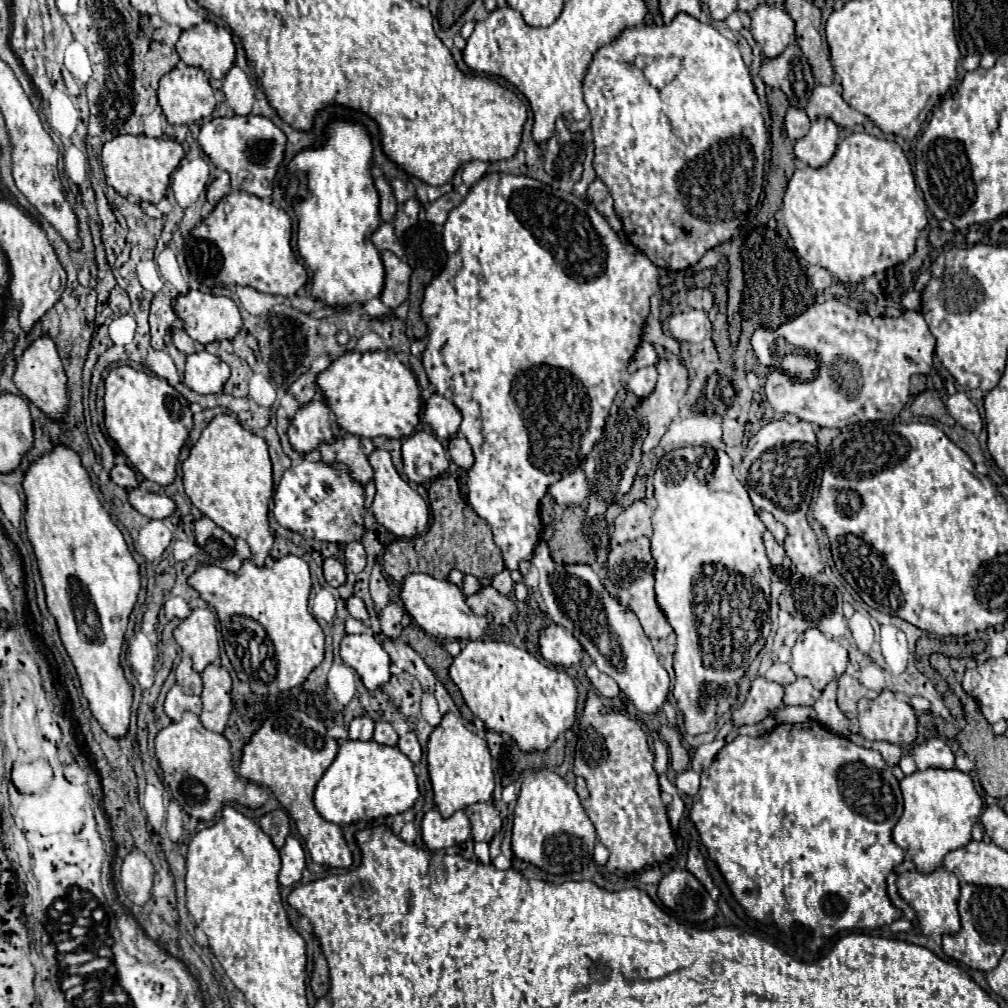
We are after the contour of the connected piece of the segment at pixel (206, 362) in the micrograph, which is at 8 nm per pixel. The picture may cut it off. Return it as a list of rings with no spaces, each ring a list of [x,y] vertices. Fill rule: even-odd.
[[[198,351],[198,353],[190,353],[186,357],[186,375],[184,375],[184,383],[202,395],[210,395],[210,393],[218,393],[224,387],[224,381],[228,379],[228,365],[208,353],[208,351]]]

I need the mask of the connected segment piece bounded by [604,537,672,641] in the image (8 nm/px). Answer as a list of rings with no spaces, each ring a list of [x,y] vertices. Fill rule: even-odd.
[[[640,537],[622,545],[614,545],[608,553],[606,571],[608,571],[608,577],[604,581],[606,591],[638,617],[644,633],[652,641],[666,639],[672,633],[672,627],[668,625],[668,621],[664,621],[664,615],[660,613],[660,607],[654,597],[654,559],[650,555],[650,539]],[[638,567],[644,567],[644,569],[638,569]]]

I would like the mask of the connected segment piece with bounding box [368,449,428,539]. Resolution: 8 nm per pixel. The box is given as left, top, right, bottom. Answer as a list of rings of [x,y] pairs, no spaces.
[[[376,449],[368,457],[368,463],[374,469],[374,483],[376,483],[376,497],[374,497],[374,503],[372,503],[372,513],[374,513],[376,521],[380,525],[384,525],[390,533],[394,533],[396,537],[402,537],[402,539],[412,539],[412,537],[424,533],[424,529],[428,525],[428,505],[398,475],[398,471],[394,469],[394,465],[390,461],[390,453],[382,451],[382,449]]]

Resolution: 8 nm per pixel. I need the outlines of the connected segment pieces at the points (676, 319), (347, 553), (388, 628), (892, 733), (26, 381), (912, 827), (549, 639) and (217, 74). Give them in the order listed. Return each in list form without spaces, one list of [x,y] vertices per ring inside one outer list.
[[[690,309],[686,313],[672,315],[668,321],[668,331],[676,341],[698,343],[712,331],[712,325],[704,311]]]
[[[352,541],[344,549],[344,565],[350,573],[360,573],[366,567],[366,551],[360,541]]]
[[[396,603],[386,605],[386,607],[382,609],[382,613],[380,613],[382,633],[384,633],[388,639],[392,639],[392,641],[396,641],[396,639],[402,635],[402,627],[400,627],[402,615],[404,615],[404,609],[402,609],[400,605],[396,605]]]
[[[884,689],[874,701],[858,701],[860,735],[870,741],[910,745],[916,739],[918,717],[914,709]]]
[[[42,333],[38,339],[32,341],[30,347],[24,349],[24,353],[16,359],[16,371],[14,371],[14,383],[20,389],[22,395],[26,395],[36,407],[40,407],[44,413],[48,413],[52,419],[62,419],[68,407],[68,387],[66,387],[66,373],[62,369],[62,361],[58,357],[56,345],[50,339],[50,335]]]
[[[926,769],[906,775],[900,781],[904,797],[904,813],[896,823],[892,837],[914,861],[916,869],[930,873],[942,865],[942,859],[952,849],[964,847],[972,835],[972,825],[982,811],[982,799],[976,793],[972,775],[960,769]]]
[[[548,625],[540,631],[538,651],[548,663],[558,667],[576,665],[584,655],[580,641],[560,625]]]
[[[210,21],[184,31],[176,51],[186,65],[202,69],[212,79],[222,79],[234,65],[232,33]]]

